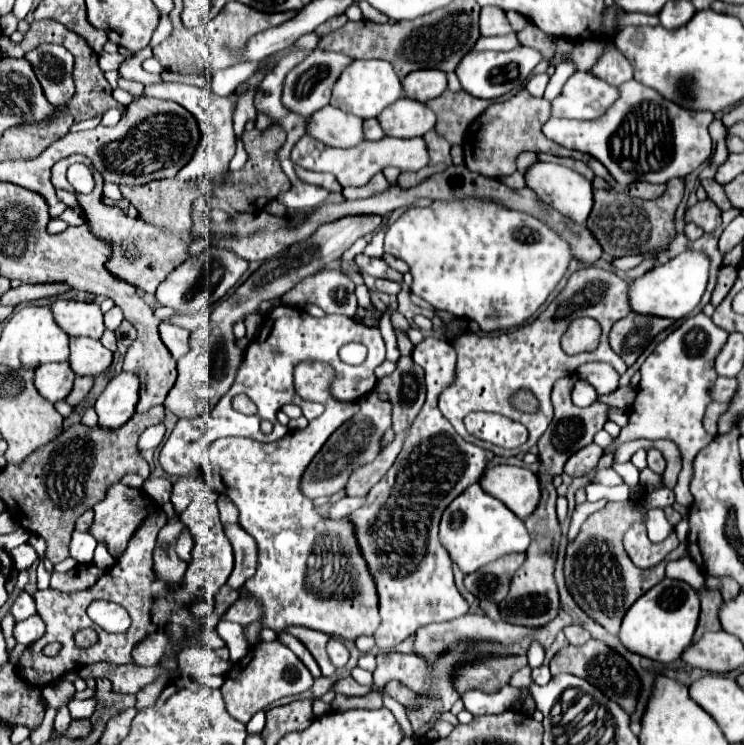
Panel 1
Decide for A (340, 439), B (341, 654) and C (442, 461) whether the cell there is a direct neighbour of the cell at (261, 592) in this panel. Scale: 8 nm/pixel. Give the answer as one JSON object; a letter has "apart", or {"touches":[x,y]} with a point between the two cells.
{"A":{"touches":[320,449]},"B":{"touches":[338,637]},"C":{"touches":[368,572]}}

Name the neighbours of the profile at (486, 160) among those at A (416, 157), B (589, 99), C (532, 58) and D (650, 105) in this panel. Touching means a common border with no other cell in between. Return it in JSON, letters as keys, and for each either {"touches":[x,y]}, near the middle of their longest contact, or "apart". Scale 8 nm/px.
{"A":"apart","B":{"touches":[549,109]},"C":{"touches":[510,93]},"D":{"touches":[559,144]}}

